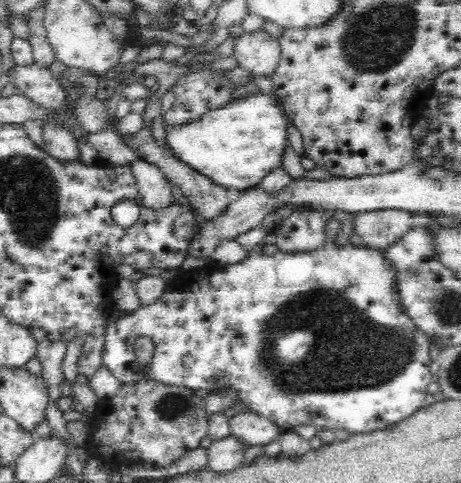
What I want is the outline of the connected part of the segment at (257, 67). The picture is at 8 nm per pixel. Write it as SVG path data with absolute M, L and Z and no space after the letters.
M261 29L243 33L235 40L232 56L238 66L245 68L252 76L271 77L281 60L279 39Z

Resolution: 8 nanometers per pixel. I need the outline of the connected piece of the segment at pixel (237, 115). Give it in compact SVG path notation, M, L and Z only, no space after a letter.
M254 91L248 96L236 99L219 109L205 112L198 122L190 122L184 126L166 128L165 140L178 159L190 168L211 178L216 184L239 194L246 189L257 188L261 180L274 169L281 168L285 148L290 147L288 141L288 117L283 107L268 94Z

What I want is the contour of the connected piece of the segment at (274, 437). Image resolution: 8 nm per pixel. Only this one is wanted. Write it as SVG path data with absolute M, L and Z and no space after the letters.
M248 411L238 413L229 420L229 423L232 435L243 438L247 444L256 444L256 446L266 446L272 441L279 441L284 430L287 431L268 419L260 418Z

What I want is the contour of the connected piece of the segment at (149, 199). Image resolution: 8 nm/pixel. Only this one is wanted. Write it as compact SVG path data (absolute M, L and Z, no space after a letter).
M138 158L130 165L142 205L158 210L173 203L171 184L156 165Z

